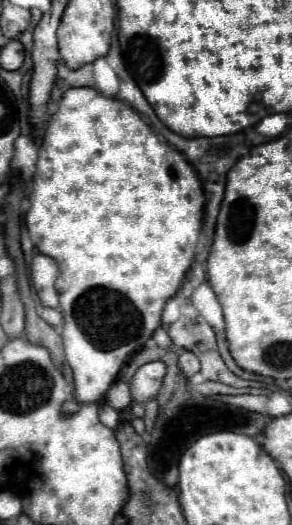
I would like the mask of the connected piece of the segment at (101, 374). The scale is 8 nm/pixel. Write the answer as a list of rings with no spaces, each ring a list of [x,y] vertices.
[[[77,87],[77,89],[67,89],[59,101],[59,109],[51,117],[43,143],[39,147],[39,161],[37,161],[37,171],[33,177],[33,193],[31,193],[31,209],[27,211],[25,223],[31,241],[37,245],[39,253],[49,255],[57,261],[59,265],[59,277],[57,277],[57,293],[63,309],[63,349],[65,357],[73,369],[73,379],[75,379],[75,399],[79,403],[91,403],[91,401],[101,401],[111,387],[111,383],[117,379],[123,363],[137,353],[145,343],[151,339],[155,329],[161,325],[161,313],[165,303],[175,297],[179,287],[183,285],[185,273],[189,271],[193,259],[195,259],[195,247],[201,235],[203,227],[203,217],[205,217],[205,191],[197,179],[197,173],[193,171],[191,163],[185,159],[185,155],[169,145],[161,135],[157,135],[145,121],[143,117],[127,103],[115,99],[115,97],[103,97],[99,91],[93,87]]]

